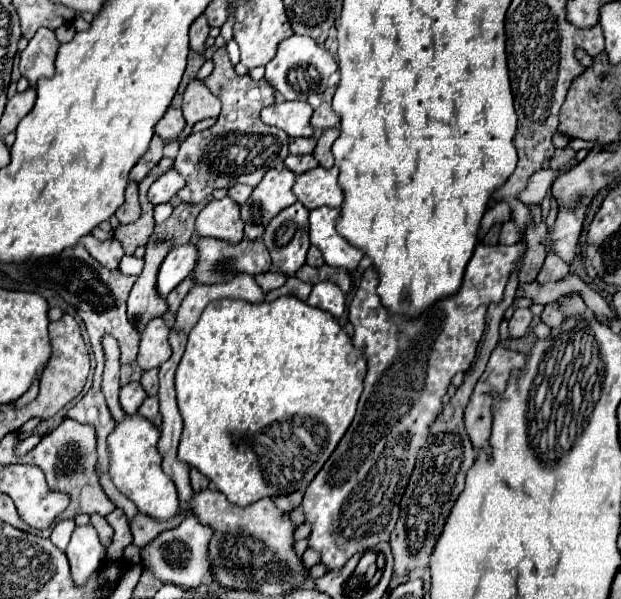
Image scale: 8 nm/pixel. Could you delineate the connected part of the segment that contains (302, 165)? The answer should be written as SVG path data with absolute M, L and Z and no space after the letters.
M289 154L289 156L285 158L285 166L287 166L291 172L295 172L295 174L303 174L303 172L319 166L319 162L317 162L311 154L307 154L307 156L293 156L293 154Z

